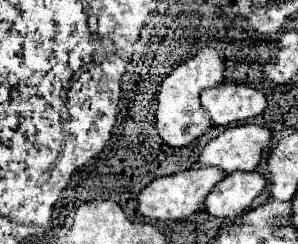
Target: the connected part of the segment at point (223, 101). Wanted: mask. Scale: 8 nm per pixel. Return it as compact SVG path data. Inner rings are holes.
M221 84L203 90L201 104L217 126L229 126L259 116L265 110L267 100L261 92L245 84Z

